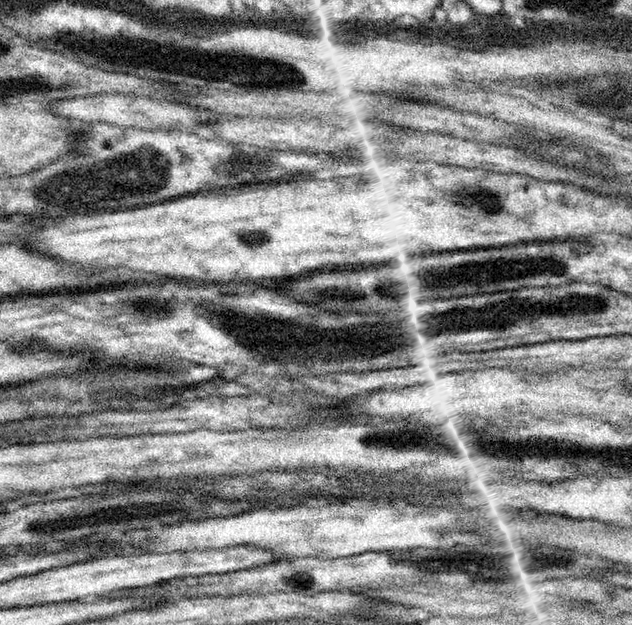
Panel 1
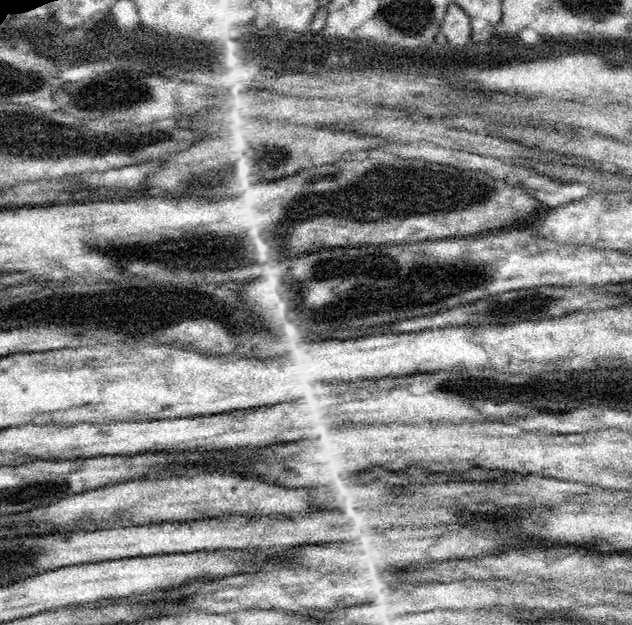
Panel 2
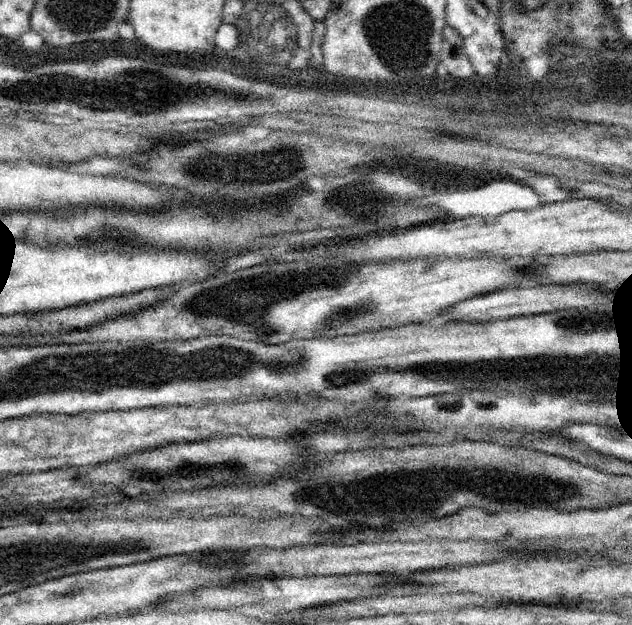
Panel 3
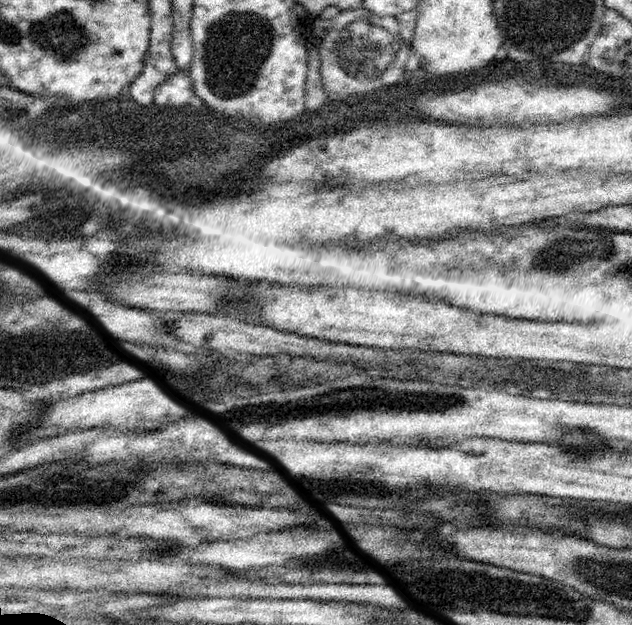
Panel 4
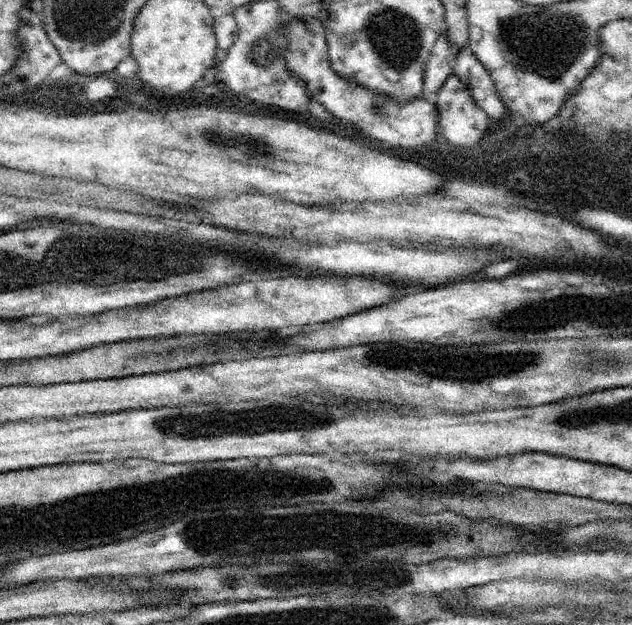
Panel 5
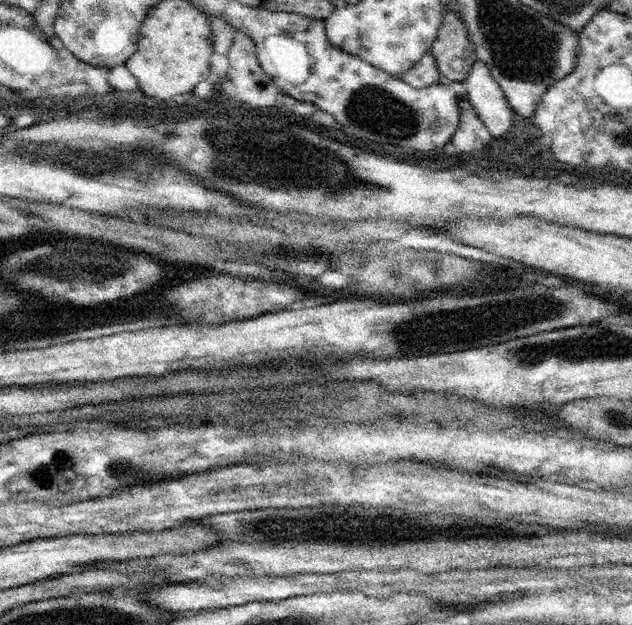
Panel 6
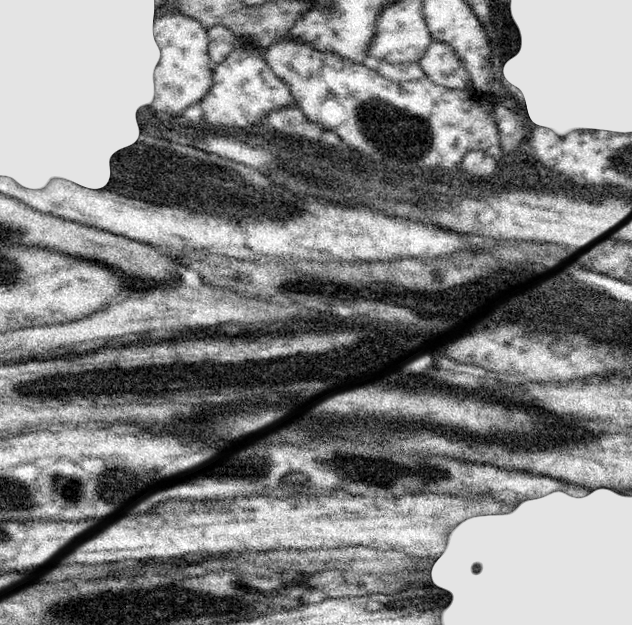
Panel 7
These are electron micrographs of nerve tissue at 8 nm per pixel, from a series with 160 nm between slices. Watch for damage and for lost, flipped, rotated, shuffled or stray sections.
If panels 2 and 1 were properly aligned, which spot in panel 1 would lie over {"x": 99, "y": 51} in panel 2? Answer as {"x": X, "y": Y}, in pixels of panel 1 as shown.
{"x": 100, "y": 49}

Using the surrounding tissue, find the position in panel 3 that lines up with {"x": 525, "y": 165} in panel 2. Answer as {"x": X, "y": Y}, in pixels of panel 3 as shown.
{"x": 526, "y": 171}

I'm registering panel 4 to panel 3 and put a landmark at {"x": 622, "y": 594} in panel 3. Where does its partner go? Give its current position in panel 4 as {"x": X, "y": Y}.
{"x": 9, "y": 586}

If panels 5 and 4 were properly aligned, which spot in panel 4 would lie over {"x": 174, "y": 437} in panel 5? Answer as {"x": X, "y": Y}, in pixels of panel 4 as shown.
{"x": 445, "y": 446}

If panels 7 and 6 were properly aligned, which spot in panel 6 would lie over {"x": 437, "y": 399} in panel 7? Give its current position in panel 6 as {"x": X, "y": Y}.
{"x": 446, "y": 413}

